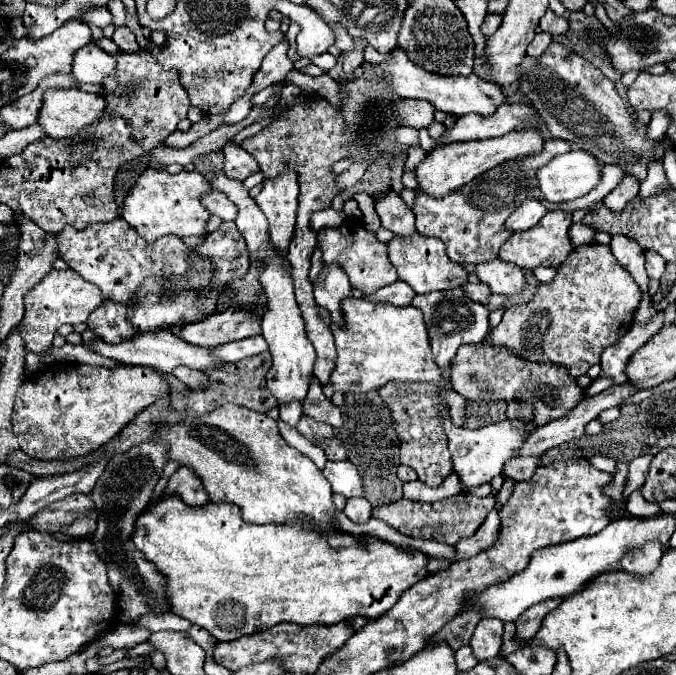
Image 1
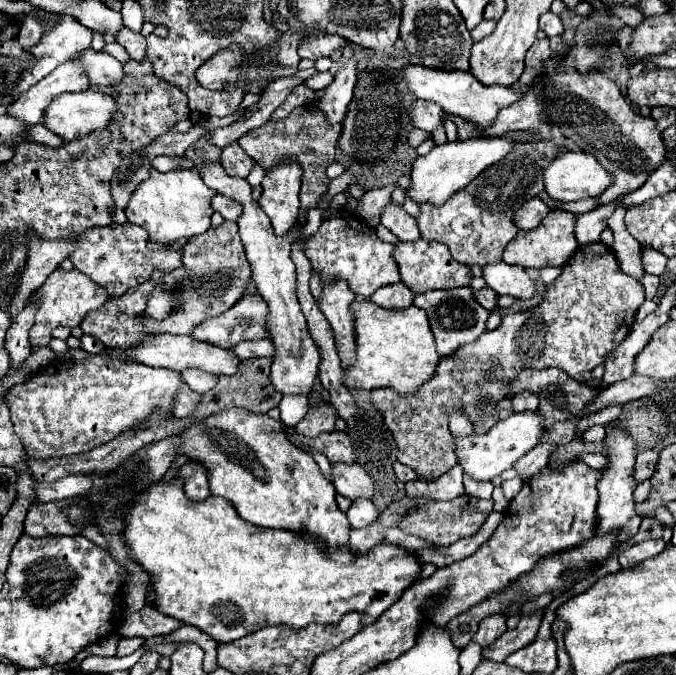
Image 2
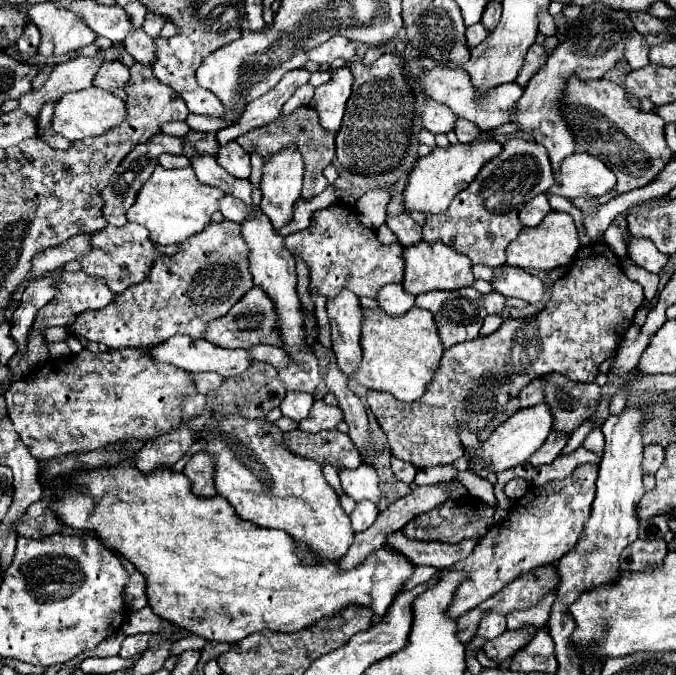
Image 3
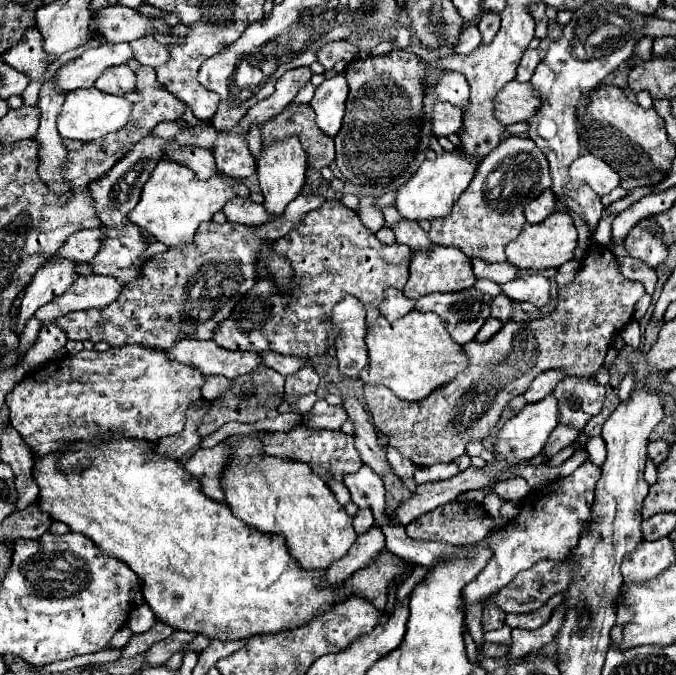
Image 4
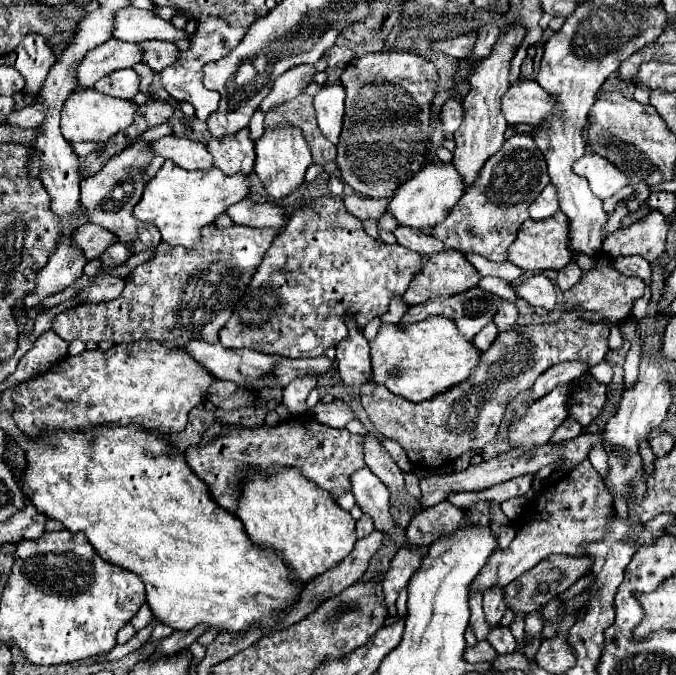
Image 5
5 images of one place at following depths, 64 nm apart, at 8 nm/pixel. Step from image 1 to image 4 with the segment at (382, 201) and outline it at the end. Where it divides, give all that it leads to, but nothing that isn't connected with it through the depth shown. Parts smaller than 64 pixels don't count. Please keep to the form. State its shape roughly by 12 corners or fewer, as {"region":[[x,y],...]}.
{"region":[[414,220],[392,226],[396,240],[412,250],[430,248],[432,242]]}

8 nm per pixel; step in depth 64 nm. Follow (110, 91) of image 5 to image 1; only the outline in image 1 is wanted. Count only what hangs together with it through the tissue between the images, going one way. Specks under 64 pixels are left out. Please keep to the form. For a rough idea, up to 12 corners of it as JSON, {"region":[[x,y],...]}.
{"region":[[94,44],[74,54],[78,82],[102,84],[114,72],[110,54]]}

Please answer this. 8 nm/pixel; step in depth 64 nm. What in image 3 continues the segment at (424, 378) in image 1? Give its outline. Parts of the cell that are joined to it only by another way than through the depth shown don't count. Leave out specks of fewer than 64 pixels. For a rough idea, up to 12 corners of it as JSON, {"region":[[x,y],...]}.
{"region":[[362,308],[352,378],[404,402],[444,352],[432,314]]}

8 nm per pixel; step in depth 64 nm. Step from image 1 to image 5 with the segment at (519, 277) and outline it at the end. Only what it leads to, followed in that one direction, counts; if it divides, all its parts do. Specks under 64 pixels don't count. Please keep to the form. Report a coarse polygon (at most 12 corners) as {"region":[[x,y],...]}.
{"region":[[542,274],[514,284],[516,298],[556,308],[554,286]]}

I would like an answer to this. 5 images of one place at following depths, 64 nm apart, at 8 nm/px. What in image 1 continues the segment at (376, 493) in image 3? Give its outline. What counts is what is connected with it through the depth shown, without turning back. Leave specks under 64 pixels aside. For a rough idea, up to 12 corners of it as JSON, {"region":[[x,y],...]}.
{"region":[[328,460],[322,474],[332,492],[364,496],[352,462]]}

